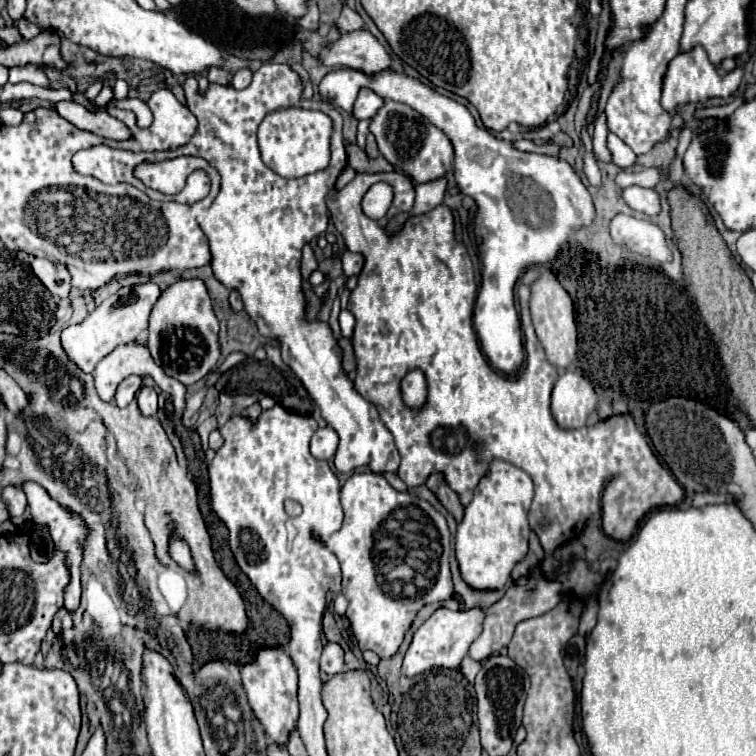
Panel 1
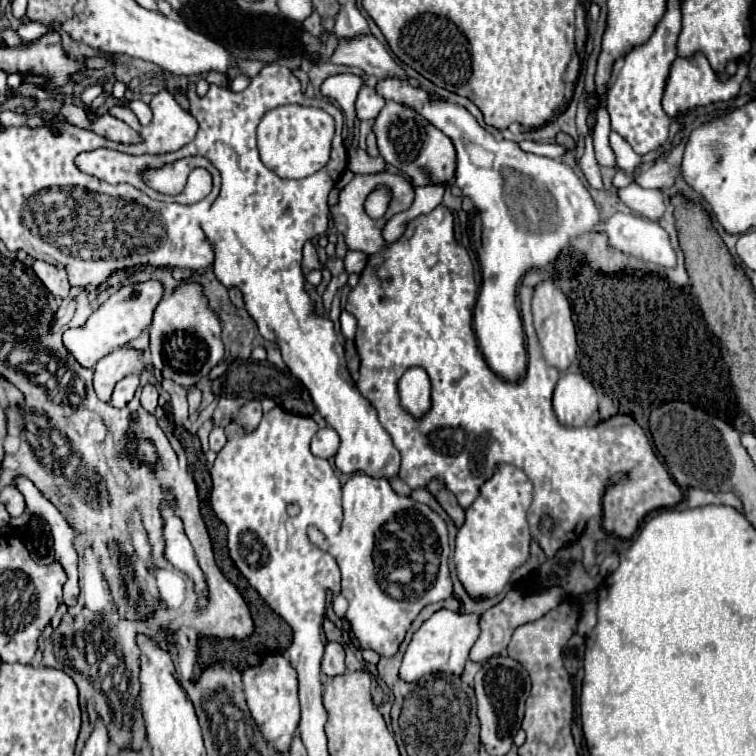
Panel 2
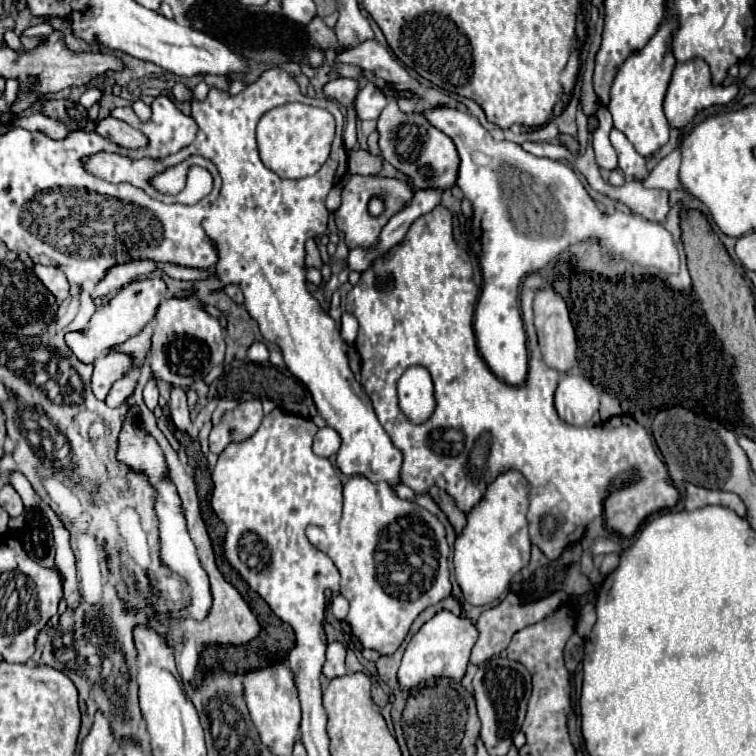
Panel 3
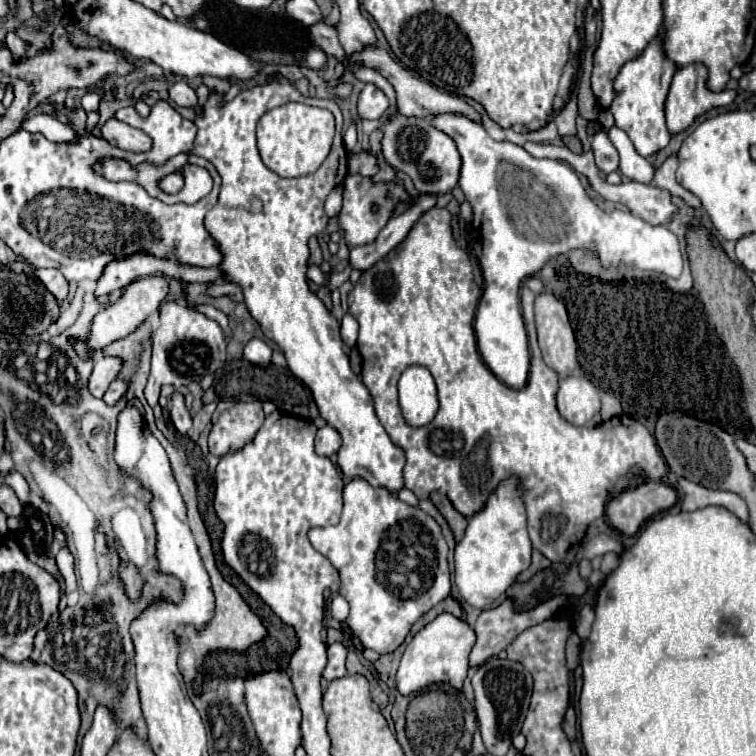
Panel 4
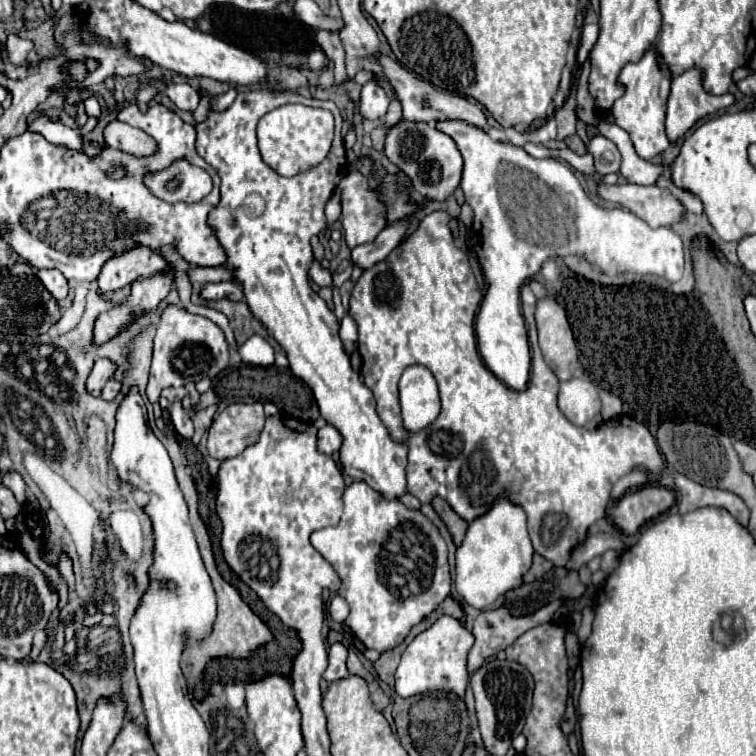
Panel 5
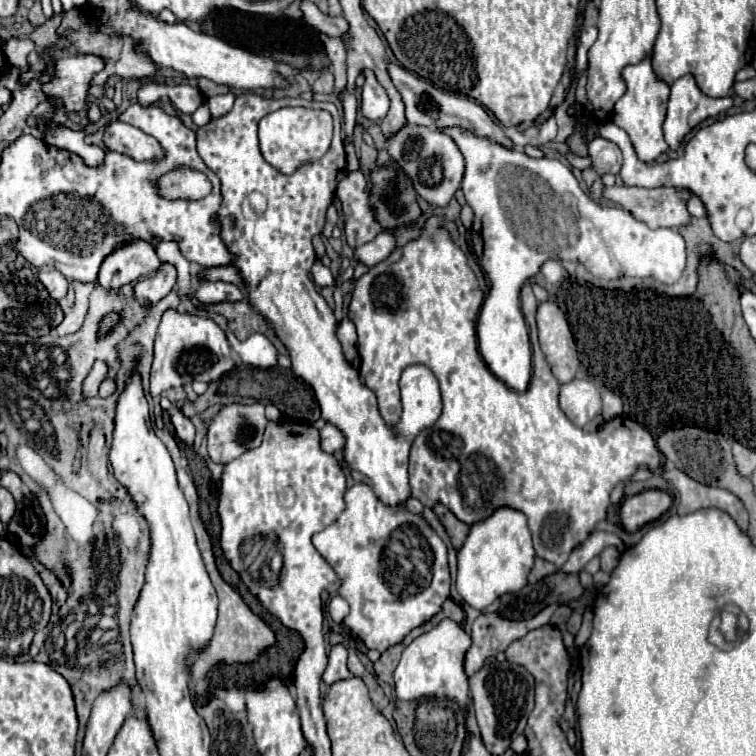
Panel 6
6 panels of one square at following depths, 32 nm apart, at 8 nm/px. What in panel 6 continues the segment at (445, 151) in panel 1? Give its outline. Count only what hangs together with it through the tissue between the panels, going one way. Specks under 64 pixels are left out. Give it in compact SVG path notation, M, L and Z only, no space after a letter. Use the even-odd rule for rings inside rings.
M408 124L400 132L392 136L388 142L388 154L406 170L406 174L412 178L416 192L430 204L438 208L446 208L450 200L454 198L454 192L460 188L464 178L464 158L460 150L456 148L454 140L438 132L434 128Z

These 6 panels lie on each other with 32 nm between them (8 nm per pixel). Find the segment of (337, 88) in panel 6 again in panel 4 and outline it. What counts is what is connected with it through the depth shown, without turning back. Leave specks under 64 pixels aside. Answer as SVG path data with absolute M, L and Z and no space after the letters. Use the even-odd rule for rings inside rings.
M318 22L318 24L310 26L310 36L312 36L314 44L318 44L328 56L336 58L336 78L340 80L344 74L344 50L342 50L342 44L336 36L336 30Z

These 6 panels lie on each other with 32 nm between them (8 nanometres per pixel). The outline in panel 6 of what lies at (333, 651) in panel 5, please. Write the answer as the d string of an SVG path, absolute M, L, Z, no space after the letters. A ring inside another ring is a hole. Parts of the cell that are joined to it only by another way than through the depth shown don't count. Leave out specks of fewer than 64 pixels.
M342 644L332 646L332 650L328 654L328 666L326 666L324 674L322 674L322 680L324 680L326 686L352 676L350 670L346 668L346 656L348 656L348 652L346 652L346 648Z

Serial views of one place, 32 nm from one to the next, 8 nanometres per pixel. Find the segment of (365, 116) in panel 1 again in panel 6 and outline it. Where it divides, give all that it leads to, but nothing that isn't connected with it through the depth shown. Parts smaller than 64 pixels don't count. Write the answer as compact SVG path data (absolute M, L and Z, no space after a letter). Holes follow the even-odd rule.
M364 68L362 74L364 74L364 80L366 80L364 86L362 86L362 114L368 120L374 120L374 122L382 120L388 112L388 106L390 106L386 90L378 84L372 70Z

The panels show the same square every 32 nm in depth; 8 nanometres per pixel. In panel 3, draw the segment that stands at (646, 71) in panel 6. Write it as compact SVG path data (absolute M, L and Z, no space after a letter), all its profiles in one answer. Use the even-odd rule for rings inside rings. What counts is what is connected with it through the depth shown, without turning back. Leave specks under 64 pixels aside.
M666 18L652 40L638 52L634 52L618 70L616 80L612 84L612 98L608 110L614 118L614 128L624 132L628 140L634 144L636 152L642 156L654 154L662 148L670 138L670 126L662 110L662 102L676 66L676 60L670 52L670 34L676 28L674 18Z

